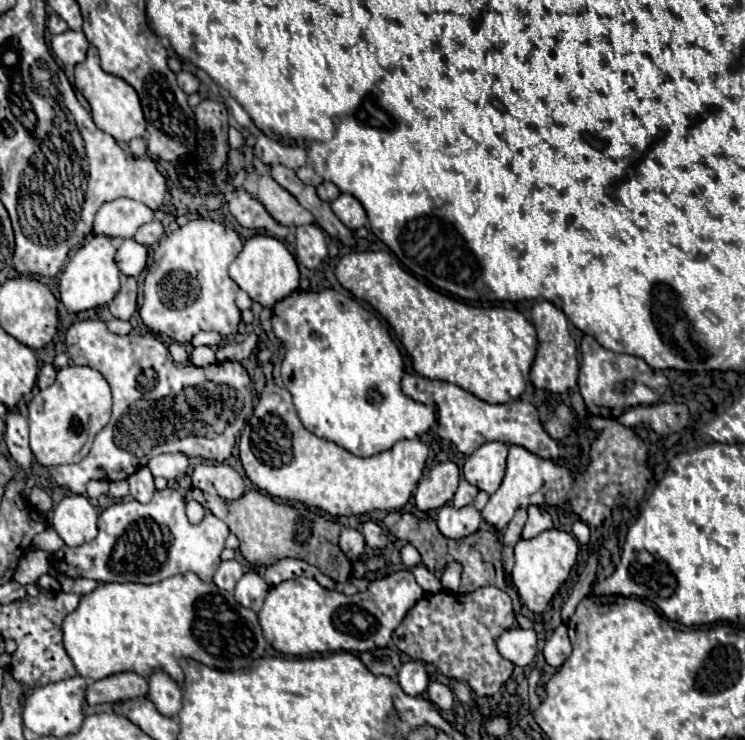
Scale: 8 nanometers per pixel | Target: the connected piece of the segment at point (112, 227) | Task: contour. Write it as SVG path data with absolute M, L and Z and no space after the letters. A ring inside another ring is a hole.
M117 198L101 206L95 218L95 234L103 236L119 236L119 238L133 238L139 226L151 222L155 212L135 200Z

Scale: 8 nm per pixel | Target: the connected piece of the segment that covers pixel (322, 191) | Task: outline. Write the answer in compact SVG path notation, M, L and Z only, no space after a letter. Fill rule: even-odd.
M321 182L317 186L317 196L321 196L321 200L325 200L325 202L331 202L331 200L335 200L339 196L339 188L335 184L331 184L331 182Z

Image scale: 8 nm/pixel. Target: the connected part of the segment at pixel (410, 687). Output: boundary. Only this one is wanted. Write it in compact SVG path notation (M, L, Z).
M415 660L405 662L399 672L399 684L409 696L423 696L427 684L429 684L429 676L427 676L425 666Z

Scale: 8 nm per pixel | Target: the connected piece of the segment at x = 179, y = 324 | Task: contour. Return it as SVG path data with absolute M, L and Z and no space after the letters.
M197 218L177 228L169 236L159 240L151 266L147 268L145 286L143 286L143 306L139 310L141 320L153 332L167 334L175 342L191 342L193 336L201 330L213 330L221 336L237 334L241 322L241 310L235 304L237 284L229 278L229 264L237 258L237 252L243 248L243 239L233 230L211 218Z

